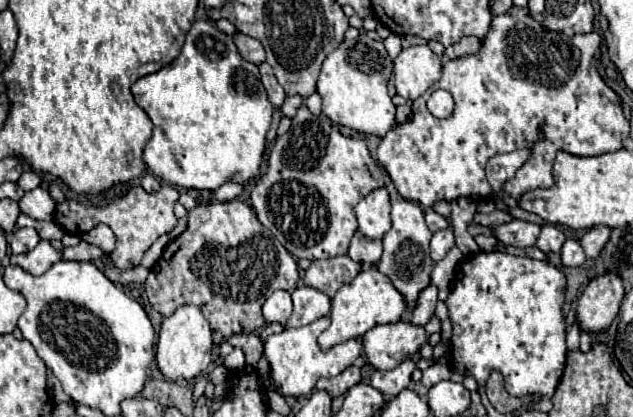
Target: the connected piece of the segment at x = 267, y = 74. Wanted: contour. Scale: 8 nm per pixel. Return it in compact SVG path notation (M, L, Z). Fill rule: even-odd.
M267 62L261 63L258 67L261 81L266 89L267 96L269 96L269 100L271 100L271 104L273 106L281 106L283 100L285 100L285 92L283 92L283 88L278 83L275 74L273 74L273 68Z

